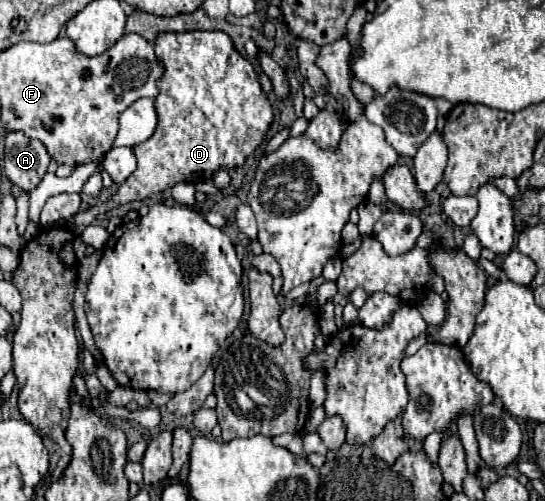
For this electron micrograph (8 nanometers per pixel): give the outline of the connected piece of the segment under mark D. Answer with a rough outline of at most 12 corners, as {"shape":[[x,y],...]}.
{"shape":[[225,32],[159,34],[157,130],[99,214],[243,166],[273,108]]}

